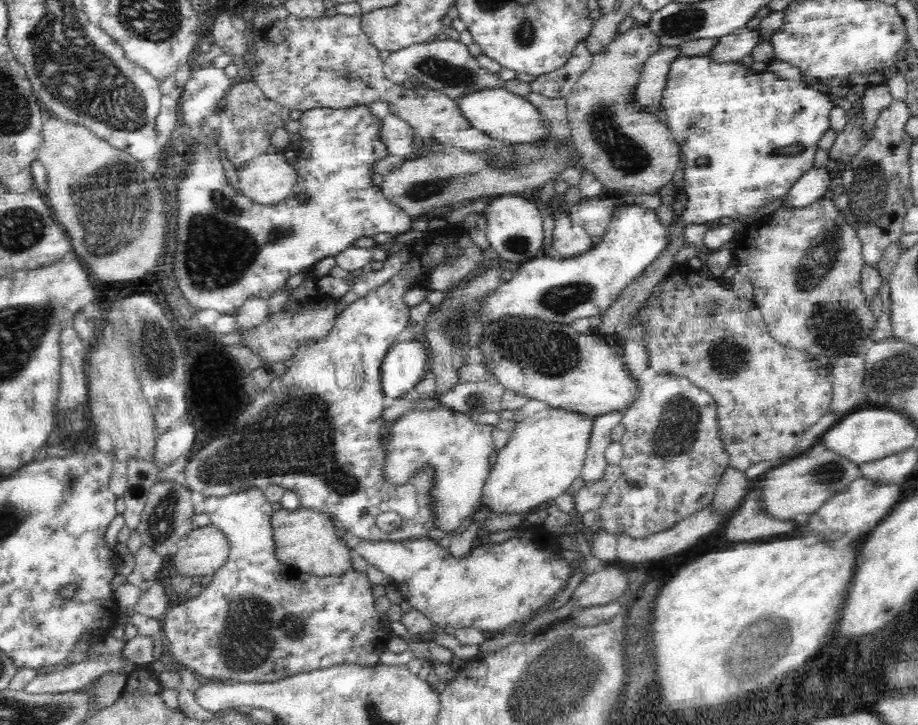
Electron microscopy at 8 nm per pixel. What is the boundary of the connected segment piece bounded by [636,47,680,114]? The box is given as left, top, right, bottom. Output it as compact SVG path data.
M669 47L648 57L636 88L636 105L658 114L670 63L679 56L678 47Z

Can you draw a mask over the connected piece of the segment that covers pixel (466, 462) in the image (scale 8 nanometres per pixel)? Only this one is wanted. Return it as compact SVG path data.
M444 405L434 409L418 410L414 408L398 414L400 418L393 422L388 442L388 460L384 466L384 475L390 483L404 483L414 471L428 463L438 471L432 497L434 507L439 516L438 528L444 531L455 530L462 524L462 520L474 513L476 502L481 498L481 490L485 485L490 470L490 456L495 450L493 428L491 425L478 424L468 415L454 411Z

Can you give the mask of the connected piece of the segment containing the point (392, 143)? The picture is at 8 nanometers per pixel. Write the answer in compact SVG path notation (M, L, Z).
M391 112L382 120L382 139L386 141L392 156L407 157L414 152L412 149L415 132L414 129L406 124L405 120L398 118Z

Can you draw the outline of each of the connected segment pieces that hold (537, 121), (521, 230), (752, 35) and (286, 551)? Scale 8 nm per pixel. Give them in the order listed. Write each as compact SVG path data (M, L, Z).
M504 88L484 89L459 98L457 102L462 107L468 122L476 130L484 131L496 140L506 141L512 145L538 145L543 144L546 138L550 136L551 122L540 113L538 107L534 103L528 102L525 97L516 96Z
M499 195L488 199L482 214L486 216L485 229L492 250L508 262L525 263L534 259L542 244L542 216L534 201L519 195Z
M742 26L736 32L730 32L719 39L718 44L709 52L712 57L716 57L718 61L741 59L759 43L760 33L759 30L750 31L747 27Z
M280 509L272 515L275 550L280 562L310 575L341 575L352 569L350 548L326 511Z

